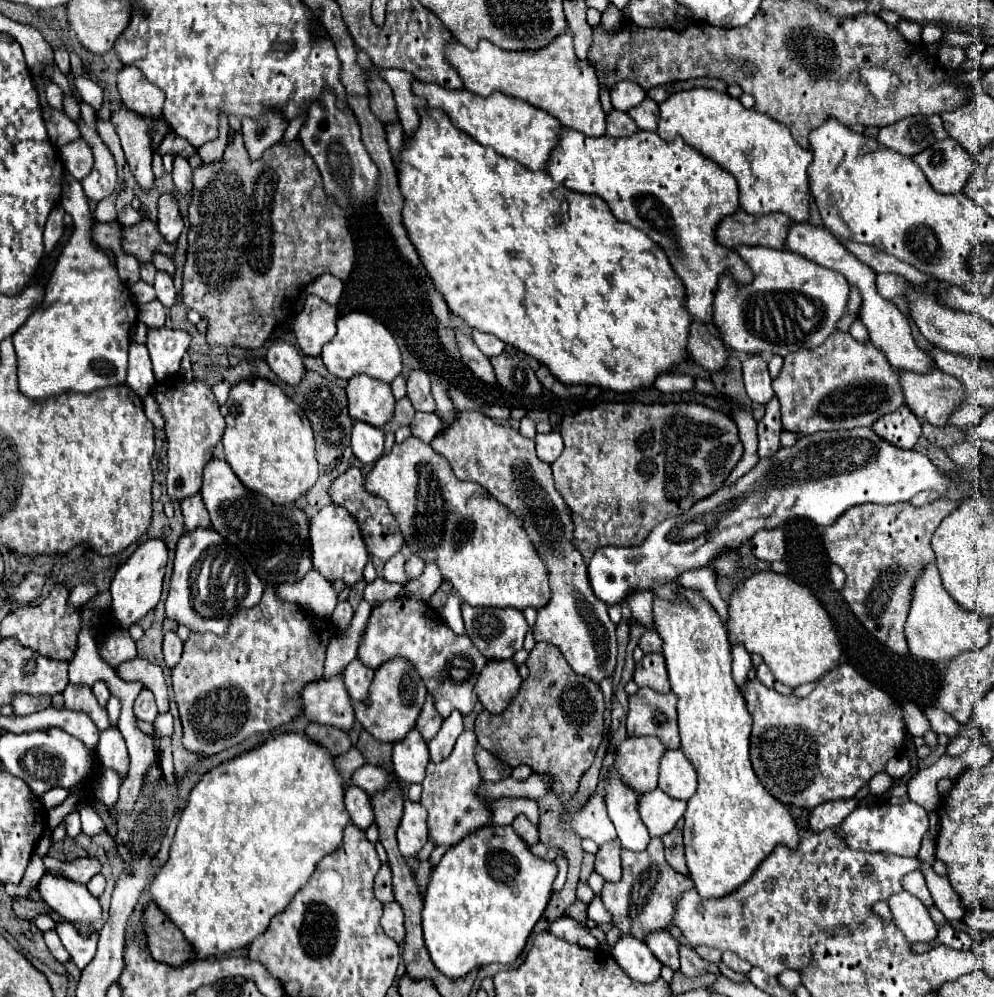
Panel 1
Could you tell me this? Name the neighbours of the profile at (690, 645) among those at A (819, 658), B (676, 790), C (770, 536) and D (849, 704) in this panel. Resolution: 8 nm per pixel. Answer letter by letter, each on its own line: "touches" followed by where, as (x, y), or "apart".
A: touches (728, 636)
B: touches (695, 771)
C: apart
D: touches (749, 754)

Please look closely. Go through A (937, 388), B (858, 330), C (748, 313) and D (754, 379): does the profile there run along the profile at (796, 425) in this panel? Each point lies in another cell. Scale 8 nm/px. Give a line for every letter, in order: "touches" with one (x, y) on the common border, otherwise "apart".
A: touches (899, 385)
B: touches (856, 339)
C: touches (812, 347)
D: touches (772, 387)

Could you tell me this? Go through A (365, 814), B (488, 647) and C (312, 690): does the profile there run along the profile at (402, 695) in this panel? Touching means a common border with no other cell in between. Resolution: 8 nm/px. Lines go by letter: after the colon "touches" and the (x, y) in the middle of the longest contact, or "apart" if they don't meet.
A: apart
B: apart
C: touches (353, 711)

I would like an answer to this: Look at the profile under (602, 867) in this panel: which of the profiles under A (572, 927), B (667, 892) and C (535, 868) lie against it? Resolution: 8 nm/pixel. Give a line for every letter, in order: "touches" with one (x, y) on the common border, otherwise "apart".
A: apart
B: touches (621, 869)
C: apart

